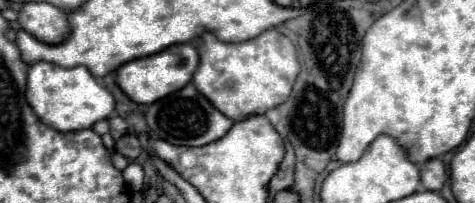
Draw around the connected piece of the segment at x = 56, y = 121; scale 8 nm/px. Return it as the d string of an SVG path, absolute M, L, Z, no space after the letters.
M38 61L30 65L26 99L32 111L36 113L36 117L44 125L60 133L90 129L94 123L108 119L116 107L112 93L106 87L102 87L86 67L64 69L46 61Z

